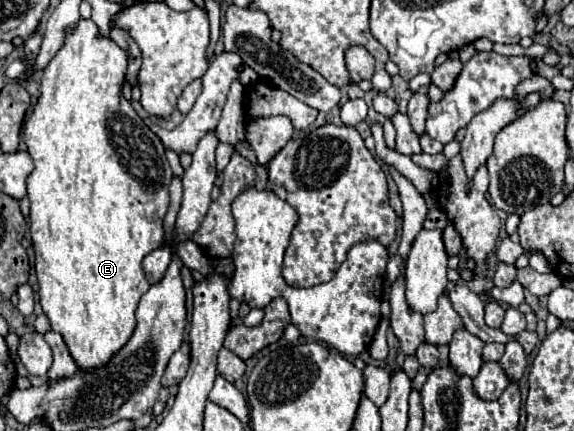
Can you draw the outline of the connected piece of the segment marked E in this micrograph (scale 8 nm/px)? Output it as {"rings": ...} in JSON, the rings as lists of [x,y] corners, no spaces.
{"rings":[[[79,19],[75,27],[65,29],[63,47],[45,67],[39,101],[23,129],[23,139],[35,165],[27,177],[27,197],[31,201],[29,221],[35,247],[39,303],[49,317],[51,329],[63,335],[71,357],[85,369],[105,365],[111,355],[129,341],[135,329],[135,309],[149,289],[141,267],[145,255],[167,245],[187,269],[195,269],[203,275],[211,273],[203,249],[191,241],[173,243],[171,237],[165,235],[163,217],[169,207],[173,171],[159,137],[147,129],[131,105],[119,105],[125,71],[127,53],[113,39],[103,37],[91,19]]]}

